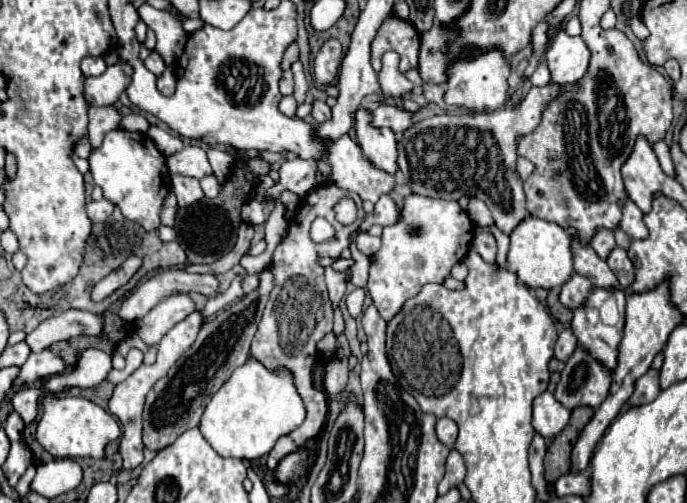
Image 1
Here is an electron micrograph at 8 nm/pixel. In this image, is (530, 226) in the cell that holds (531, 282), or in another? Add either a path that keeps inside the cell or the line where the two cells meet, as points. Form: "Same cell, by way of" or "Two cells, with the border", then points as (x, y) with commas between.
Same cell, by way of (528, 254)

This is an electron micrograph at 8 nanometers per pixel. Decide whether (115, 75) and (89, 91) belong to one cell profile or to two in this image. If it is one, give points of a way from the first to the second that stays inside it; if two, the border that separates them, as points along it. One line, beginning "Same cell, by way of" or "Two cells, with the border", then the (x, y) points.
Same cell, by way of (102, 81)

